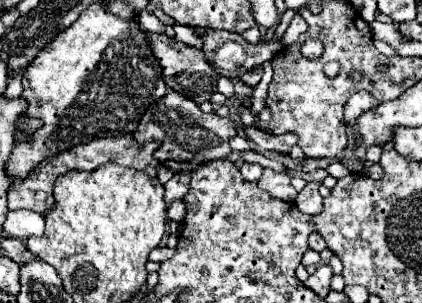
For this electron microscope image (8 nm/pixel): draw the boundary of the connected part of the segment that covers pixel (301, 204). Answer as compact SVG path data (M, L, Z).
M308 182L296 196L294 204L304 214L316 214L322 210L322 196L318 192L320 182Z

